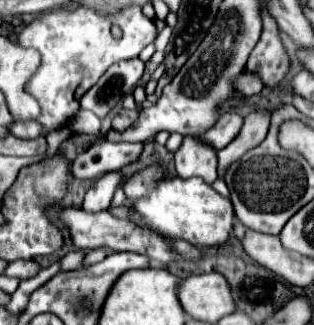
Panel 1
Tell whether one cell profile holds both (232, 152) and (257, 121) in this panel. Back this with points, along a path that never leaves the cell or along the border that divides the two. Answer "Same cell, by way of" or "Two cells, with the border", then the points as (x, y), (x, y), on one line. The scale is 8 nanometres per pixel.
Same cell, by way of (246, 137)

